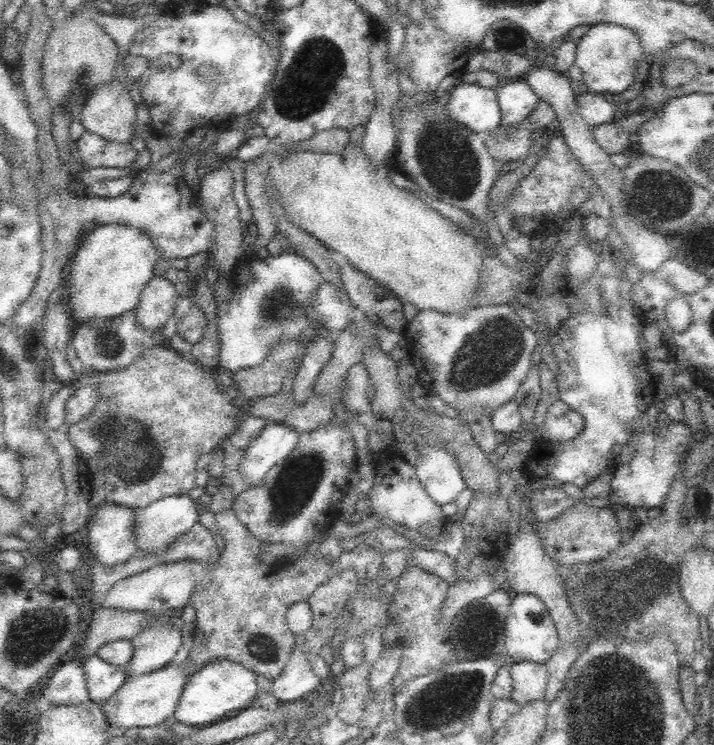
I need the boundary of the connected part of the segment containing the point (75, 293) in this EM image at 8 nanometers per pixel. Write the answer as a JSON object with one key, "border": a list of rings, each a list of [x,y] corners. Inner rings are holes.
{"border":[[[125,224],[98,225],[84,238],[83,242],[77,245],[76,252],[72,254],[70,266],[66,267],[64,284],[68,286],[67,306],[70,308],[74,324],[95,322],[102,318],[112,320],[122,313],[136,309],[144,286],[155,277],[153,269],[158,260],[159,254],[147,232]]]}

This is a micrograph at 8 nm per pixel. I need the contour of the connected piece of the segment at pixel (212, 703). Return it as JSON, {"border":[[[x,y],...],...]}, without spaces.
{"border":[[[225,658],[211,660],[187,676],[172,720],[178,720],[190,726],[200,724],[202,727],[218,722],[230,710],[238,711],[238,708],[244,708],[246,704],[250,704],[250,700],[254,700],[258,692],[256,676],[252,669],[237,662]]]}

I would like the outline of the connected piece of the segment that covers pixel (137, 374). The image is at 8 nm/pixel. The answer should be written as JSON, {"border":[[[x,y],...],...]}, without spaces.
{"border":[[[157,344],[150,349],[144,349],[140,356],[136,357],[128,366],[121,369],[114,369],[108,372],[84,373],[76,381],[76,384],[94,384],[101,393],[99,402],[89,416],[78,420],[77,423],[70,425],[67,430],[67,438],[70,443],[80,451],[80,457],[87,464],[87,459],[96,456],[96,472],[103,474],[105,483],[105,500],[104,502],[113,505],[127,506],[132,509],[141,509],[148,506],[151,502],[160,500],[160,498],[172,495],[186,495],[189,490],[192,490],[195,485],[197,475],[196,461],[202,454],[214,452],[223,442],[234,432],[236,425],[240,424],[244,419],[244,406],[240,401],[232,402],[224,394],[224,387],[217,379],[217,372],[211,368],[202,368],[194,361],[185,359],[180,356],[175,350],[172,350],[167,345]]]}

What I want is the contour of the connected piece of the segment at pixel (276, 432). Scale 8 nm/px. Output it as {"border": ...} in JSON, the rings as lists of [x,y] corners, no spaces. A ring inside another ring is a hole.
{"border":[[[268,422],[240,462],[240,473],[248,486],[257,485],[274,465],[281,464],[298,446],[298,440],[299,434],[291,426]]]}

